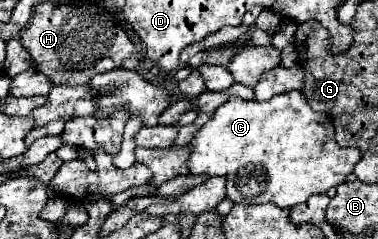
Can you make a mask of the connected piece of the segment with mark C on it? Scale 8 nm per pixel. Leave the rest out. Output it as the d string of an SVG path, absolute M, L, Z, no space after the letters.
M297 89L275 95L269 101L245 101L235 95L229 97L229 101L215 111L213 119L197 131L189 145L193 147L187 161L189 171L193 175L225 175L227 197L235 203L275 203L277 207L289 209L305 203L315 193L327 193L331 187L345 183L347 175L353 173L361 159L359 149L339 147L331 115L313 111L307 97Z

